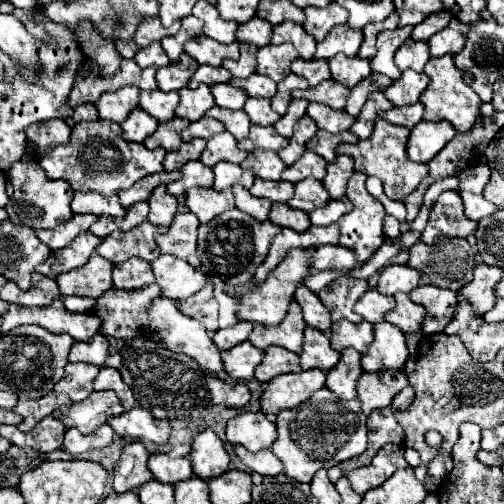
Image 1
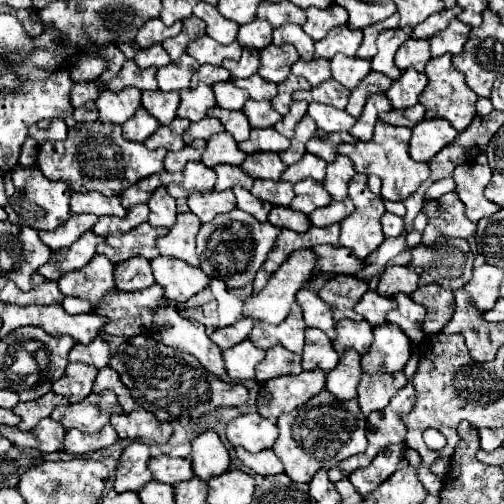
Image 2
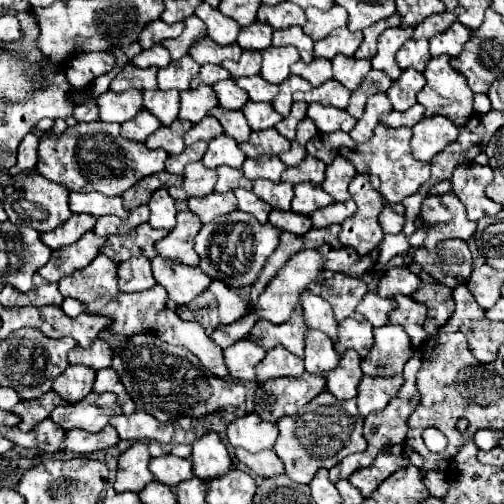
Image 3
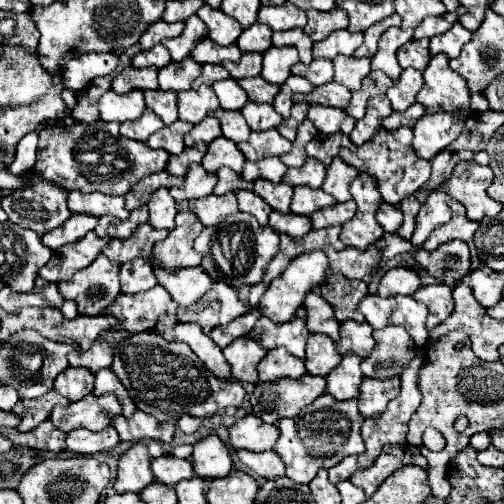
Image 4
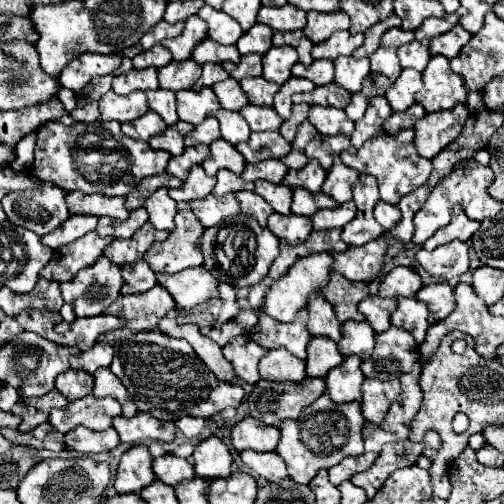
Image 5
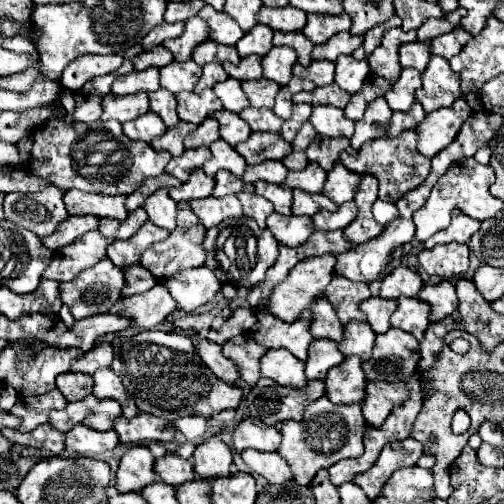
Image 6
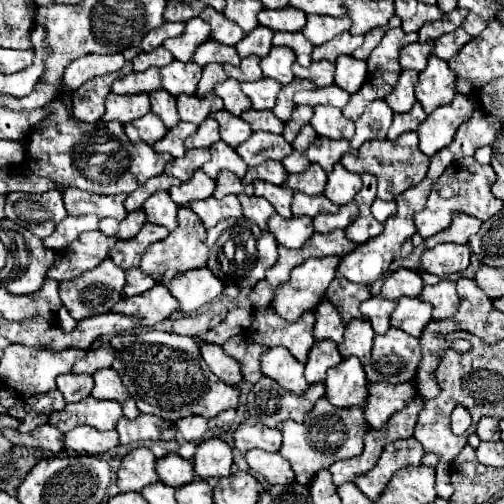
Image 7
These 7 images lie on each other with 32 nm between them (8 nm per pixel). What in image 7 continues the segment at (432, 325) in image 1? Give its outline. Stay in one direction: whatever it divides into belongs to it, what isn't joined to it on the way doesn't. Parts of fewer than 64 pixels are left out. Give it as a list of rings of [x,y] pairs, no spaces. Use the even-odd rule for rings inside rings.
[[[448,278],[440,280],[434,286],[424,286],[420,300],[430,302],[434,306],[434,310],[432,310],[434,320],[444,320],[448,316],[454,316],[460,306],[460,296],[456,292],[456,284]]]

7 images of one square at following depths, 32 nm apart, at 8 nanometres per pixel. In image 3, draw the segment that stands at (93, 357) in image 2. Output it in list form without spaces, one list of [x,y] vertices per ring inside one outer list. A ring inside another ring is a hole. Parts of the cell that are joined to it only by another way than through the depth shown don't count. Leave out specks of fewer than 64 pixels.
[[[94,340],[94,344],[90,348],[74,348],[68,354],[68,362],[70,364],[82,364],[88,366],[92,370],[102,370],[108,368],[112,364],[112,348],[104,342],[104,340]]]

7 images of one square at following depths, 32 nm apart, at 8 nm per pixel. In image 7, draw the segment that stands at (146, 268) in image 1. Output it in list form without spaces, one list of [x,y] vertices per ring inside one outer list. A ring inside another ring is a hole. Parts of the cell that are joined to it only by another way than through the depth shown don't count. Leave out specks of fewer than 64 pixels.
[[[132,268],[132,270],[126,272],[126,286],[124,286],[122,296],[124,298],[138,296],[138,294],[150,290],[154,284],[156,282],[150,276],[144,276],[144,272],[140,272],[140,268]]]

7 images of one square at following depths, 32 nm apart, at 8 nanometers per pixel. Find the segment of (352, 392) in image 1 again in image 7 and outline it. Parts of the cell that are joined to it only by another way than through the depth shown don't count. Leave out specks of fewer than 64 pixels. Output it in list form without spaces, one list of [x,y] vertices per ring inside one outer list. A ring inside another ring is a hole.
[[[344,358],[336,368],[330,368],[324,386],[328,402],[338,408],[364,408],[368,402],[368,380],[356,358]]]

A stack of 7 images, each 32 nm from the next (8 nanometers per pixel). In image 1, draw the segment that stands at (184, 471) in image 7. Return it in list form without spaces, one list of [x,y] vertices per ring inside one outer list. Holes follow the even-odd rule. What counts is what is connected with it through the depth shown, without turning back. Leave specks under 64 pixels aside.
[[[158,454],[158,456],[150,456],[148,468],[154,474],[154,480],[166,484],[176,484],[194,476],[190,458],[170,458],[166,454]]]

